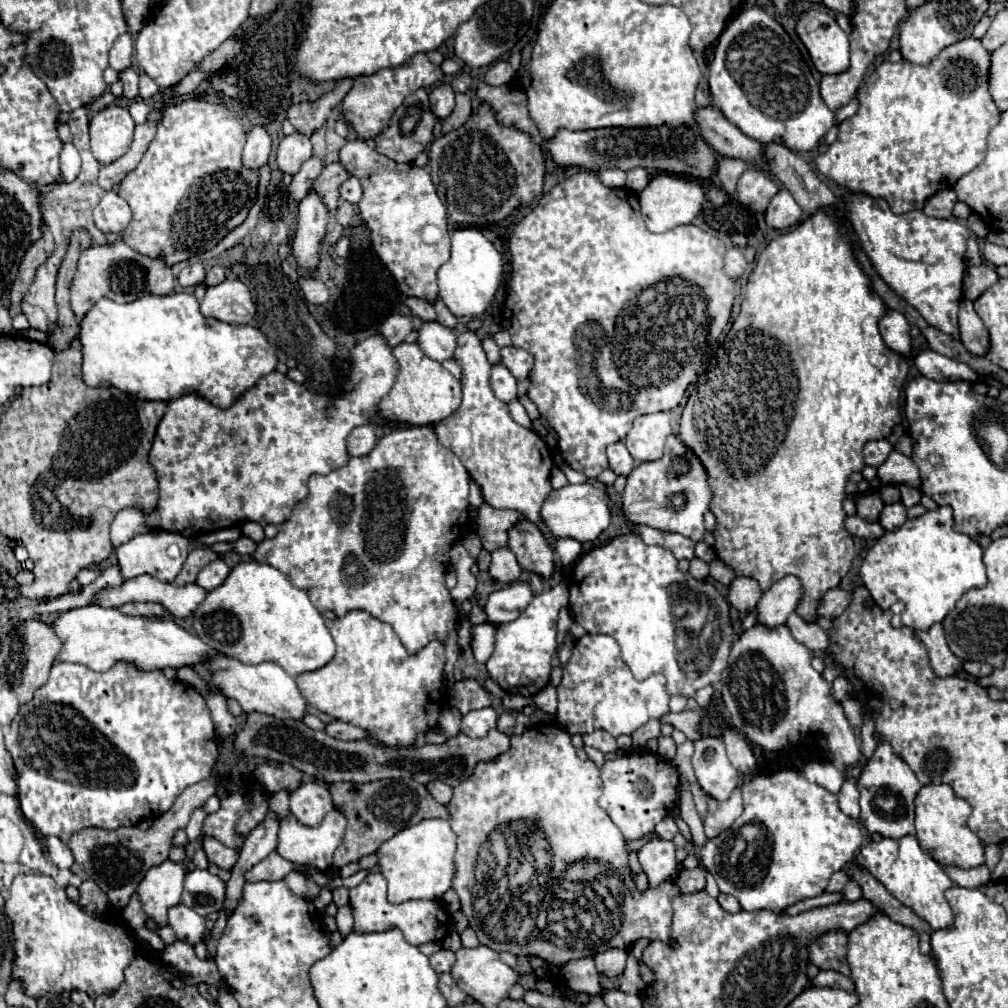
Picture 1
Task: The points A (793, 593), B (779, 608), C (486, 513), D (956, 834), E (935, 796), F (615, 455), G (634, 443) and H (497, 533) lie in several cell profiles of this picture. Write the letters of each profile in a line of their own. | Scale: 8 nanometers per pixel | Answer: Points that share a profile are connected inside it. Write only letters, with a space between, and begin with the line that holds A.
A B
C H
D E
F
G

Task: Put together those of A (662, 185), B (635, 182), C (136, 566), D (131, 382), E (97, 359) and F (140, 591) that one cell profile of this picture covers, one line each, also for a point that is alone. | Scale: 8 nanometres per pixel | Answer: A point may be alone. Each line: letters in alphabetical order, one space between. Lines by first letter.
A
B
C
D E
F

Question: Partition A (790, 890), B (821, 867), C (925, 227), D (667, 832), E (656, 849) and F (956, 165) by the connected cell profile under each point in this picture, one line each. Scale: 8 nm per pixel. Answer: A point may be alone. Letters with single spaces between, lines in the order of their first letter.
A B
C
D
E
F

